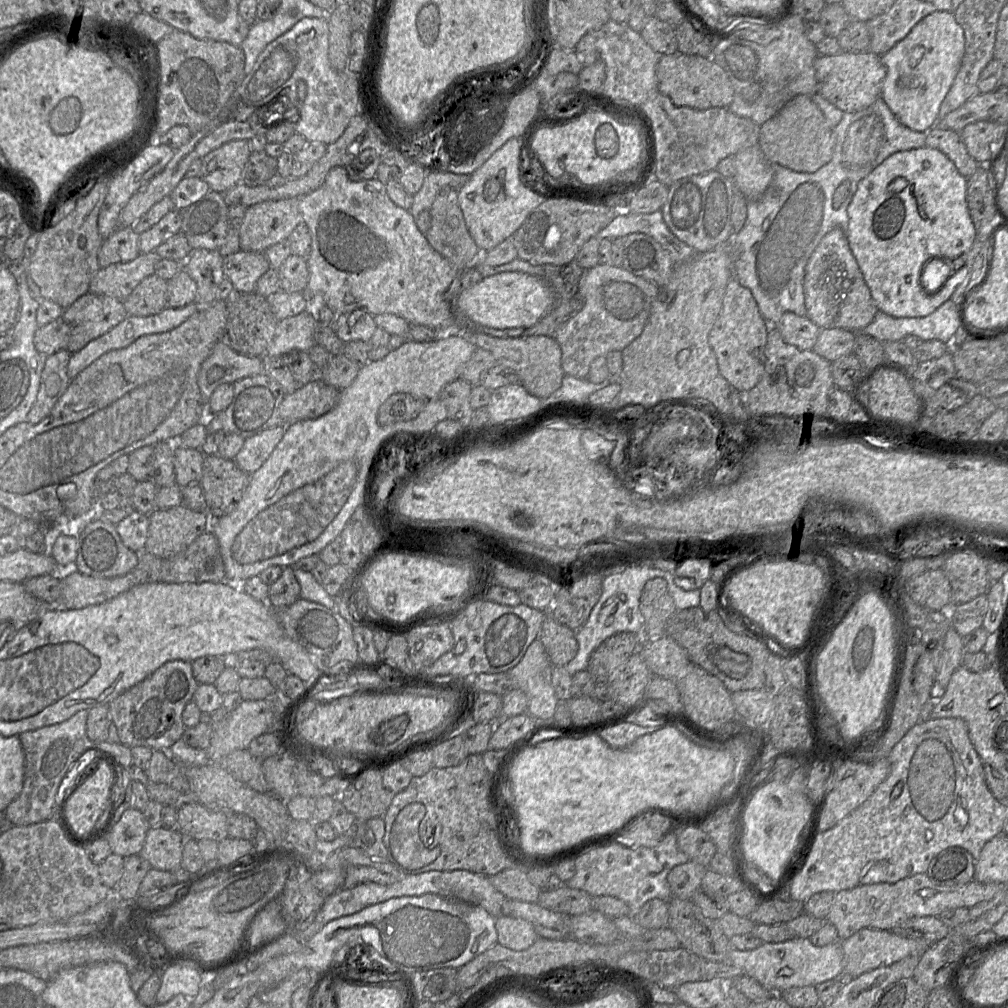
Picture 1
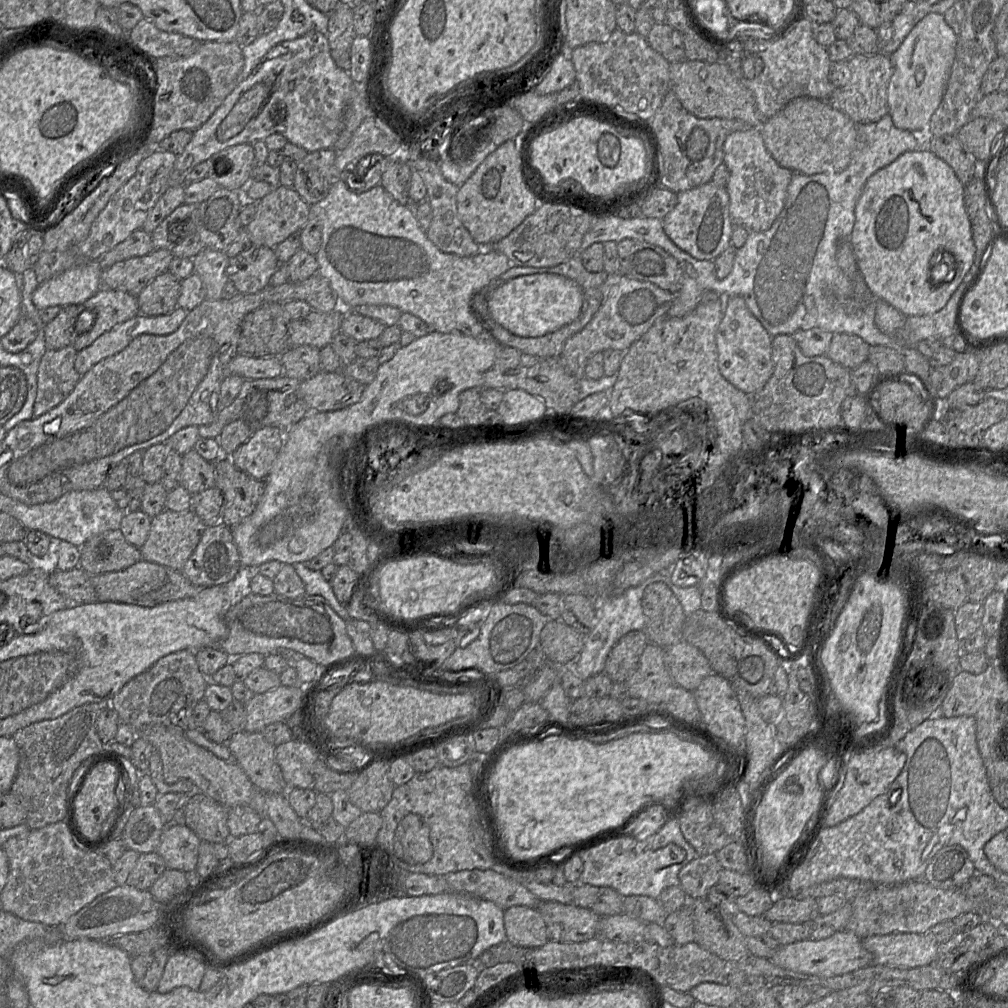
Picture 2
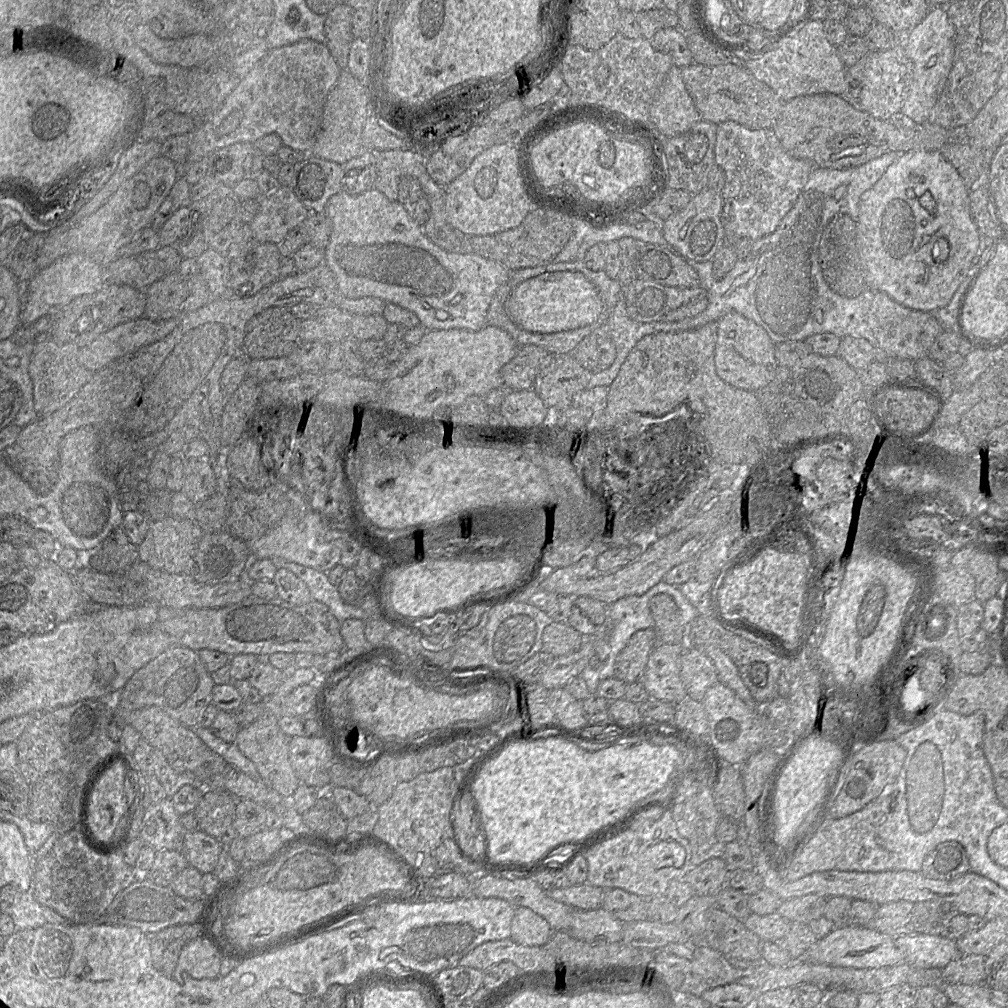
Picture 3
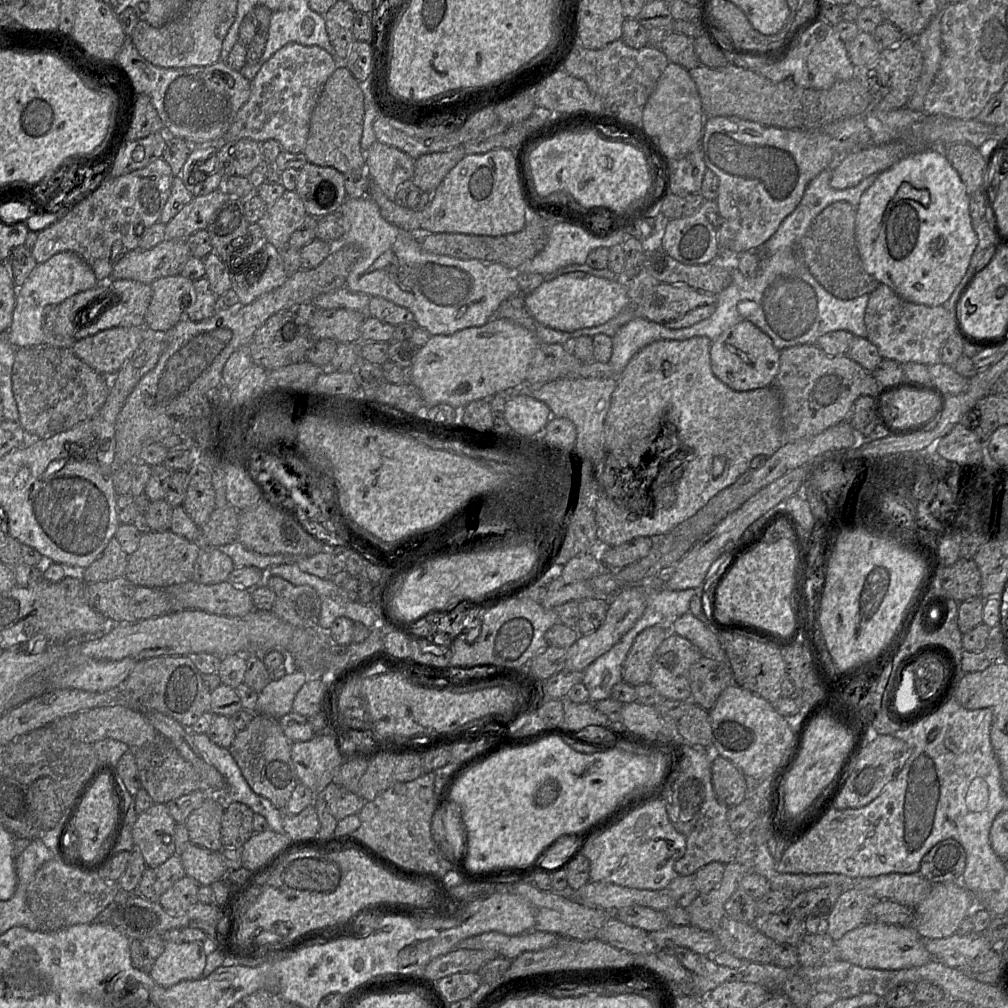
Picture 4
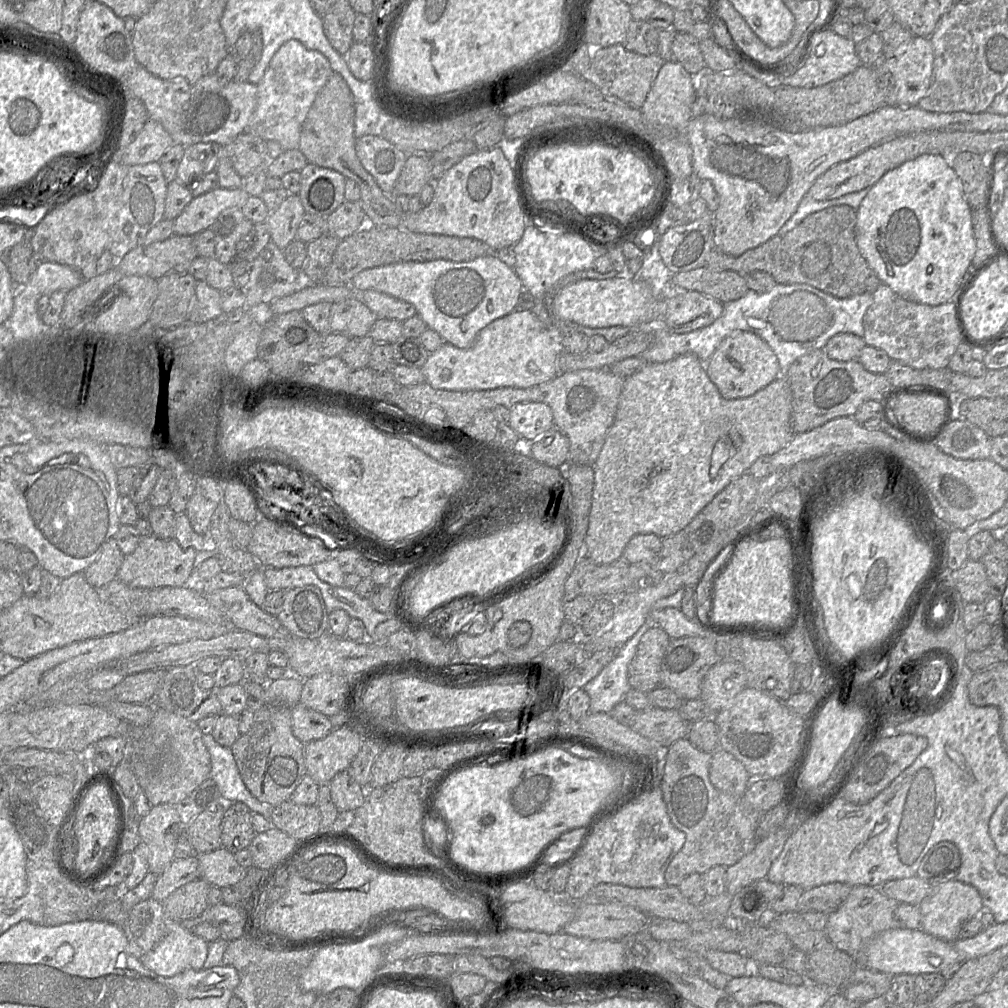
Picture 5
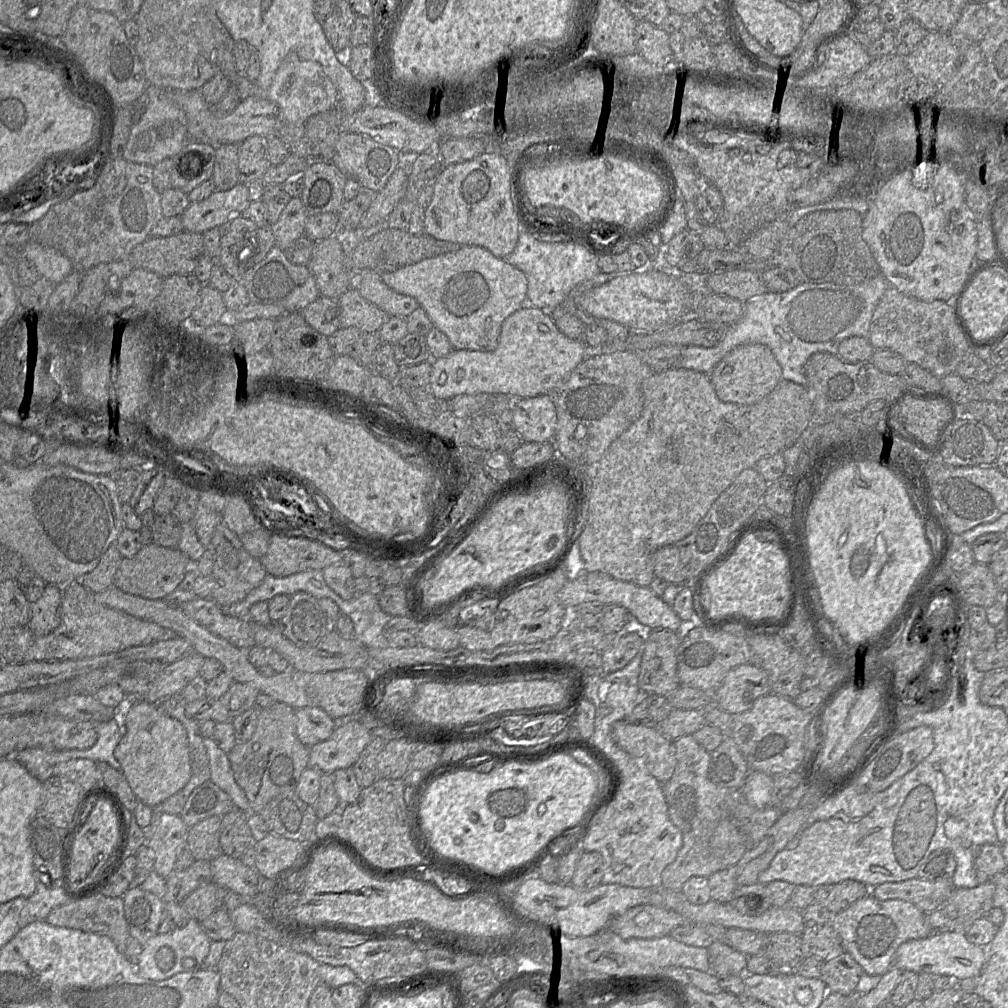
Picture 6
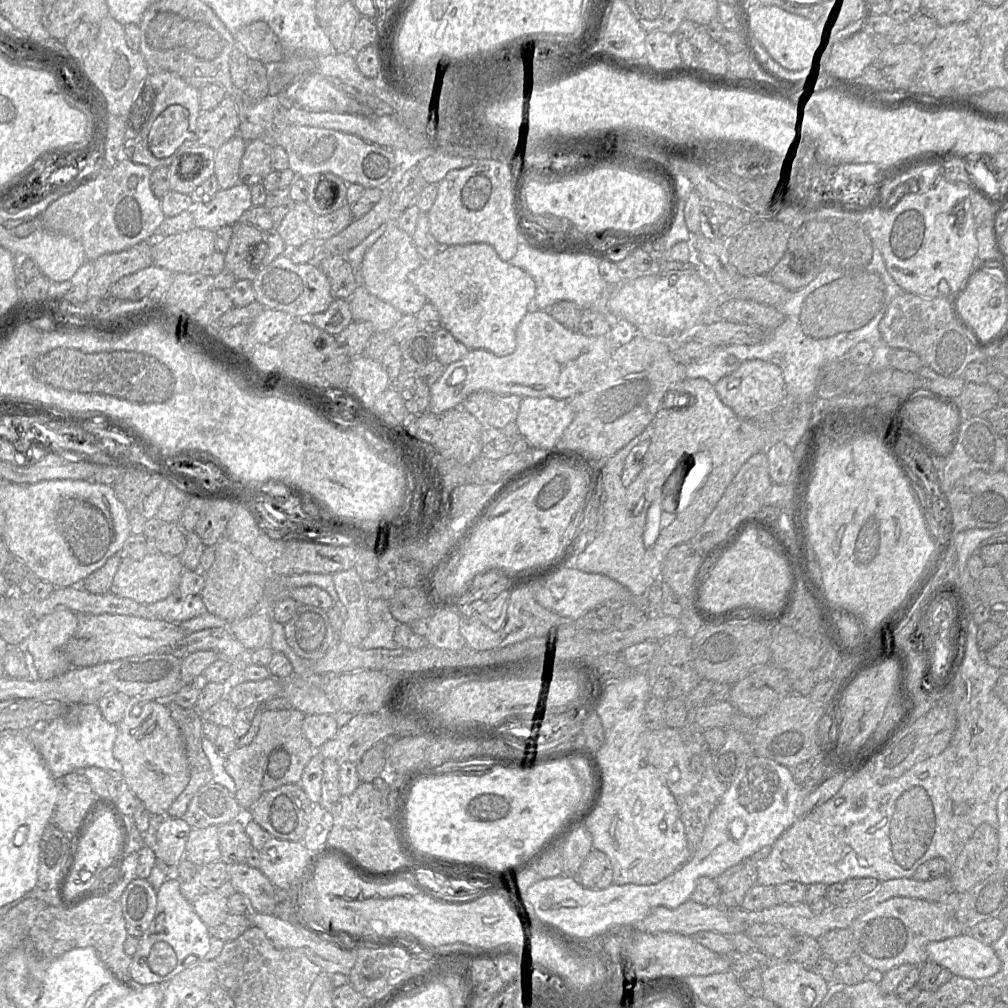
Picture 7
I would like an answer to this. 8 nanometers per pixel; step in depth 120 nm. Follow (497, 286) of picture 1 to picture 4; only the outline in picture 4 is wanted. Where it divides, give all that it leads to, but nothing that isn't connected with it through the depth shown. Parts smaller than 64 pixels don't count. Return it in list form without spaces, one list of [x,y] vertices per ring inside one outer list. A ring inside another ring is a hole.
[[[585,272],[566,273],[551,281],[544,281],[525,295],[526,310],[536,321],[565,332],[602,325],[629,303],[625,280],[608,280]]]

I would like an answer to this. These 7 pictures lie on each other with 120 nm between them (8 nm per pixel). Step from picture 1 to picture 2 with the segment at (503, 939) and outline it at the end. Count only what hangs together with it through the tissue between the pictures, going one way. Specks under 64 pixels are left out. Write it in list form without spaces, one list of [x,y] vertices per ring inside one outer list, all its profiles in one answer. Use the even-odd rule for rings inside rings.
[[[512,906],[504,910],[506,940],[523,948],[538,948],[549,942],[546,923],[537,908]]]

